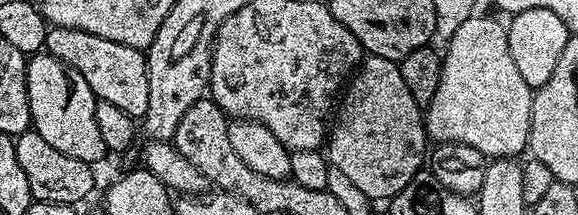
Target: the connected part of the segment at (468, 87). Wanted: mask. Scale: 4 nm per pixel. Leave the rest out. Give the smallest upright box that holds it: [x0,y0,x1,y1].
[424,16,534,160]

